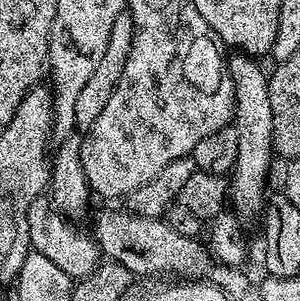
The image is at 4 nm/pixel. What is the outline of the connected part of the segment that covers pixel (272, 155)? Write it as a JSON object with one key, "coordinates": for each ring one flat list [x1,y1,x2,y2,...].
{"coordinates":[[234,53,231,56,231,59,228,59,228,74,234,108,232,125,236,129,236,137,240,137,240,146,236,152,236,165,228,176,229,202,235,207,233,210,239,216,254,214,257,216,265,208,268,198,266,178,270,175,270,162,276,159,272,101,268,97,270,81,267,72,265,70,262,72,262,67,258,64,261,62,255,56,241,53]]}

